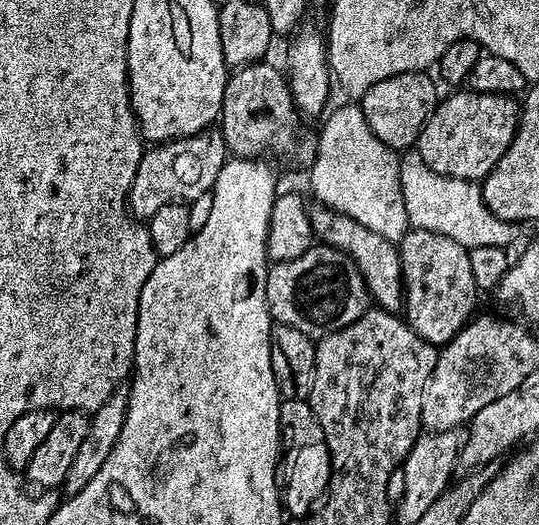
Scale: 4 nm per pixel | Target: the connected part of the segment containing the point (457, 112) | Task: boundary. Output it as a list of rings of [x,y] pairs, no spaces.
[[[457,91],[438,102],[437,108],[423,125],[415,150],[435,173],[449,178],[484,180],[495,169],[499,157],[507,153],[517,132],[519,103],[512,95]]]

